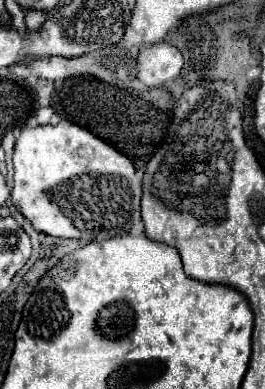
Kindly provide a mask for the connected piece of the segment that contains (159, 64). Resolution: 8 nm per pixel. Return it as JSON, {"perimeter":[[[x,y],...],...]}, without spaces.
{"perimeter":[[[167,42],[143,44],[139,48],[139,56],[135,58],[135,66],[139,82],[145,86],[163,86],[181,72],[183,56]]]}

